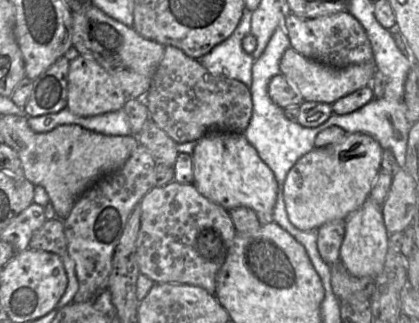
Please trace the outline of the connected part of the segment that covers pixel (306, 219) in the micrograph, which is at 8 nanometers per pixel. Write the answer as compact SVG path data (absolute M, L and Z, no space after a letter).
M364 133L348 134L342 141L314 148L289 170L283 186L284 203L289 221L299 230L317 230L326 223L346 218L369 197L381 170L383 149Z

